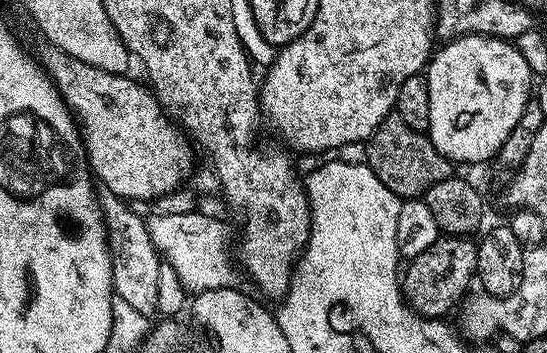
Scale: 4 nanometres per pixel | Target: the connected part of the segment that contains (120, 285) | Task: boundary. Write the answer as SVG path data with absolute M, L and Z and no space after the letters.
M104 192L98 198L103 211L103 225L107 228L107 243L111 247L111 270L113 279L111 287L114 296L120 301L129 303L136 311L145 315L156 312L158 297L158 275L161 258L151 242L147 230L147 221L134 213L132 206L123 198Z

